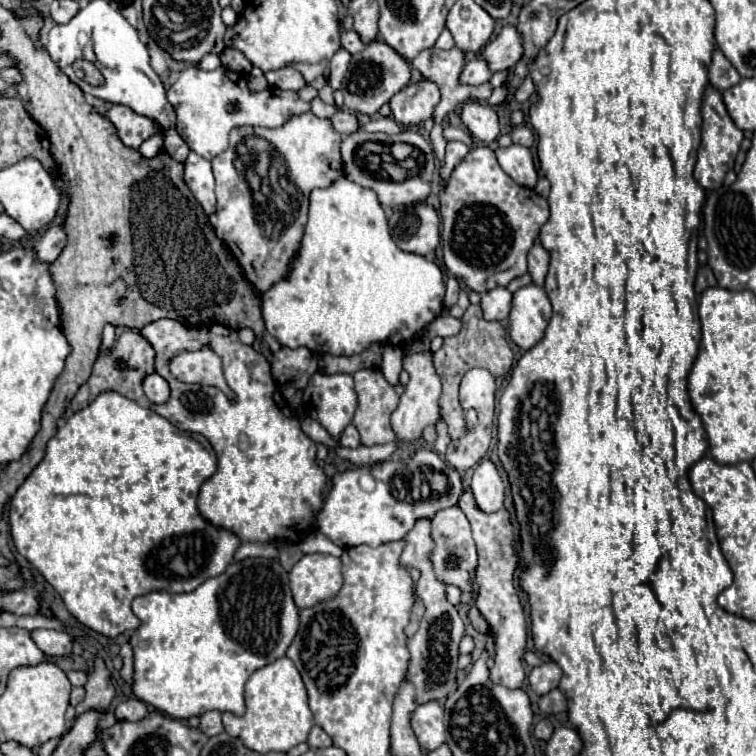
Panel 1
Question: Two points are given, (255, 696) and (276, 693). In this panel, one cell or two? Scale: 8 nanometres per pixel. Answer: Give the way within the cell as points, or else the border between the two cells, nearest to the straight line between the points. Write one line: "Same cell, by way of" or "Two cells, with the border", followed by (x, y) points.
Same cell, by way of (266, 699)

